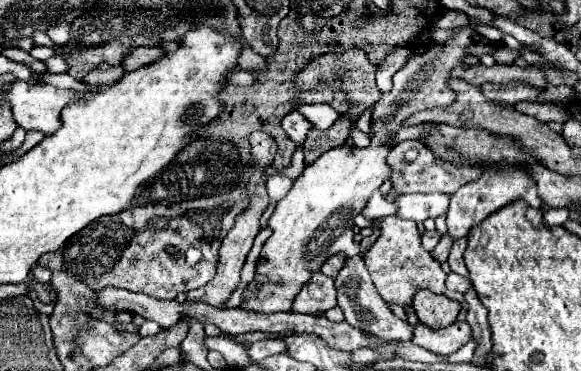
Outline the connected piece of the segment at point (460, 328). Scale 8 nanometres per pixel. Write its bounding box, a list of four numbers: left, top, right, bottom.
[410,321,472,355]

